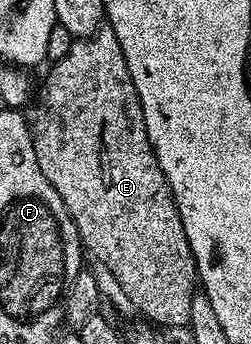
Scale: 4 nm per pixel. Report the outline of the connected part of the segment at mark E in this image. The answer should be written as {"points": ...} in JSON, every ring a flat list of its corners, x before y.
{"points":[[103,24,91,37,78,38,73,41,70,51,49,67,51,68,49,75,45,78,45,87,42,90,40,87,39,90,41,111,38,112,37,119,34,117,31,122,35,160,39,160,39,168,43,168,43,176,47,176,47,180,51,180,51,188,55,188,55,192,59,192,59,200,63,200,63,204,79,232,82,247,107,264,112,275,119,280,119,288,123,288,123,292,127,292,127,300,131,300,134,311,142,319,161,328,169,328,165,326,188,327,191,316,191,300,199,286,197,261,191,252,191,244,187,244,187,232,183,232,183,220,179,216,179,208,175,204,171,188,163,176,163,168,159,168,159,160,149,142,143,108,139,104,139,96,135,92,131,72,127,72,127,60,123,56,123,48,119,48,119,40,113,35,111,27,108,24]]}

